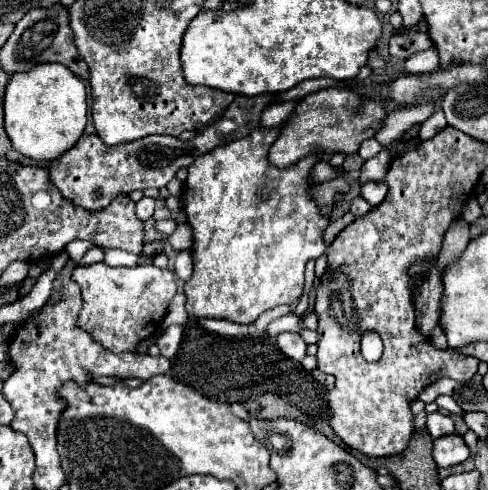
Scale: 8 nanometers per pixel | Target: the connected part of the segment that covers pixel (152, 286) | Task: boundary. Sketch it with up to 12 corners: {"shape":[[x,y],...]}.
{"shape":[[152,263],[76,267],[78,325],[112,353],[136,351],[176,295]]}

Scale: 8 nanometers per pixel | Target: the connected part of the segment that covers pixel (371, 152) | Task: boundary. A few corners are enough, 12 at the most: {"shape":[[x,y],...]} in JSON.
{"shape":[[366,139],[358,155],[366,161],[382,147],[376,139]]}

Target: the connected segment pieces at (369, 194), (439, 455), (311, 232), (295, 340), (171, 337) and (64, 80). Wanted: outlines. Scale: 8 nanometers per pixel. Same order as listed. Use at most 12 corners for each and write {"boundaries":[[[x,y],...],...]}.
{"boundaries":[[[380,183],[360,185],[360,197],[372,207],[386,197],[386,187]],[[458,433],[434,439],[434,461],[452,467],[470,457]],[[278,127],[208,151],[182,195],[192,317],[252,323],[304,289],[328,219]],[[280,333],[278,347],[286,357],[300,361],[306,343],[298,333]],[[170,325],[156,345],[160,355],[172,359],[182,339],[182,325]],[[60,63],[14,73],[12,147],[56,159],[82,137],[86,87]]]}

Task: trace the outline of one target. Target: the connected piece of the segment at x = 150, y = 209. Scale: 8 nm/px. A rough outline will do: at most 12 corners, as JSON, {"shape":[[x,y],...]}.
{"shape":[[142,197],[136,215],[146,221],[154,213],[154,199]]}

